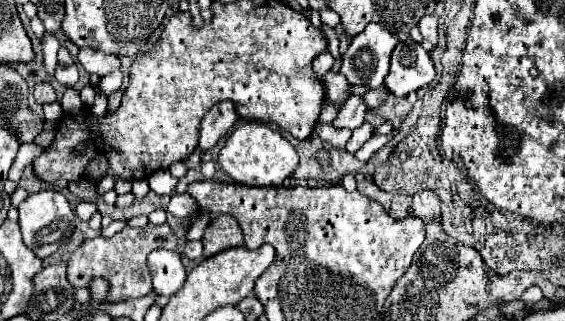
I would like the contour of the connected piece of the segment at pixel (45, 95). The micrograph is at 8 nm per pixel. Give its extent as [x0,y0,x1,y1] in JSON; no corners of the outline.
[33,82,55,104]

